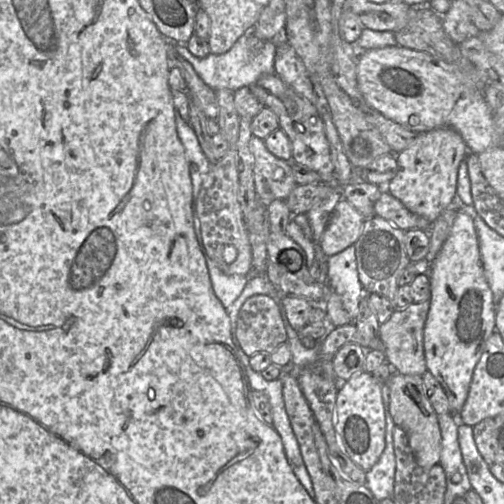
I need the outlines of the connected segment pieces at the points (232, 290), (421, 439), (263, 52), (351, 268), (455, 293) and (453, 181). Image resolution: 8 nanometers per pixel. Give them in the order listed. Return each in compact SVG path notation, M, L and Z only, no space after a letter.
M204 253L213 291L222 305L227 309L239 297L245 288L249 277L245 275L224 274L218 265Z
M393 372L388 378L388 385L390 388L389 412L394 424L406 432L417 464L423 468L438 464L442 448L438 414L431 405L422 376Z
M253 30L246 31L234 45L223 54L210 53L204 58L194 56L186 45L174 43L174 50L179 56L187 60L201 78L212 90L228 89L232 92L250 85L256 84L257 80L265 74L275 73L274 59L276 45L271 41L258 39Z
M354 245L328 258L327 284L340 296L343 307L354 321L362 298L368 294L359 280Z
M464 209L457 212L447 239L431 262L428 276L430 309L424 326L426 366L445 390L451 413L458 416L485 343L496 331L497 309L484 274L474 218Z
M439 127L419 133L413 142L396 154L397 172L394 178L382 187L411 212L433 223L446 209L456 203L457 177L461 162L473 153L467 148L462 136L452 128Z

